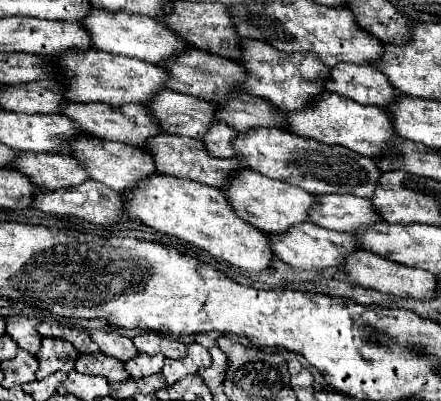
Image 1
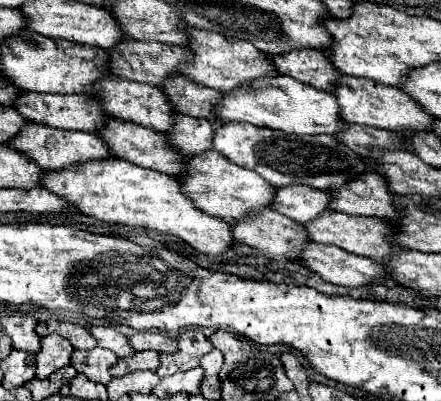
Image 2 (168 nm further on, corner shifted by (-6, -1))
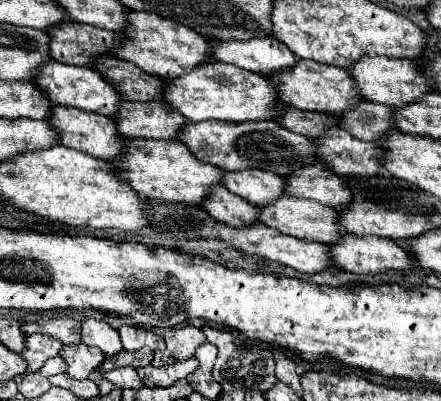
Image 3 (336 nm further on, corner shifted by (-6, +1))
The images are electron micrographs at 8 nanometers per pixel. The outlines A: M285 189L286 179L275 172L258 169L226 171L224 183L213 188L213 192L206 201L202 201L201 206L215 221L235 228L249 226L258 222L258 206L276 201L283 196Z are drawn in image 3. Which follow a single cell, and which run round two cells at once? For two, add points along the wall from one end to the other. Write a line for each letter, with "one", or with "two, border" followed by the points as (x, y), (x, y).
A: two, border (224, 182), (224, 185), (232, 193), (243, 197), (257, 207)

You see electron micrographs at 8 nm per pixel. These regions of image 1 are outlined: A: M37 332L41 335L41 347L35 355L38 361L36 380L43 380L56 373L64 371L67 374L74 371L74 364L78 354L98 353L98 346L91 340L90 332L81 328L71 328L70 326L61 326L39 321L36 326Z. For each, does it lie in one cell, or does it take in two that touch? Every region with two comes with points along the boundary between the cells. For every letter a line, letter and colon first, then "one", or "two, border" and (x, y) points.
A: two, border (42, 338), (44, 336), (51, 336), (67, 340), (78, 353)

